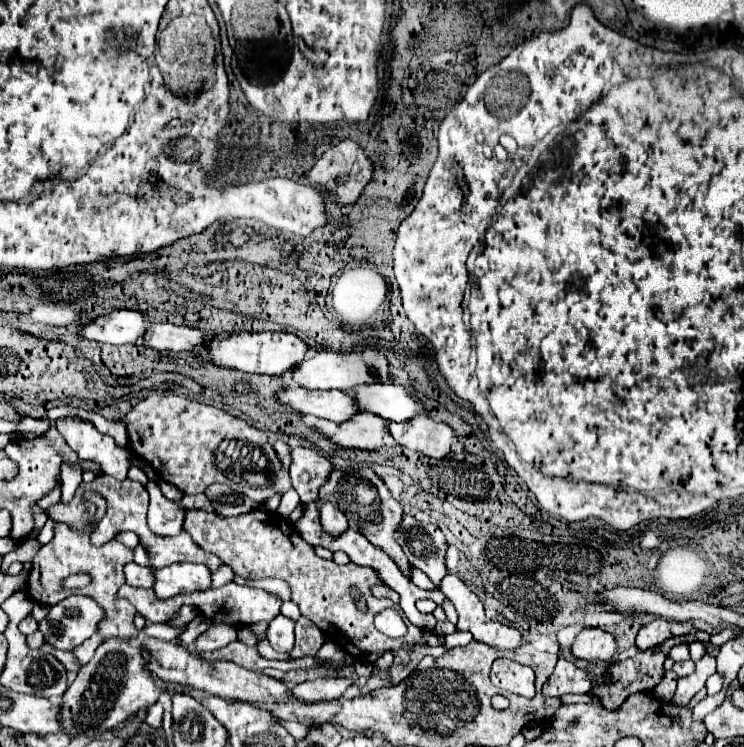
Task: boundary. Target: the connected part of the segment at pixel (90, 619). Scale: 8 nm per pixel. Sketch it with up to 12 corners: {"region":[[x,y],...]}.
{"region":[[74,594],[52,606],[38,630],[56,650],[74,650],[102,614]]}

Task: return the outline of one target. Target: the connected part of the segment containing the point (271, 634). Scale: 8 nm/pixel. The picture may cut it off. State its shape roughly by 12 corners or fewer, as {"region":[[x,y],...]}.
{"region":[[278,614],[266,640],[276,652],[294,647],[294,620]]}

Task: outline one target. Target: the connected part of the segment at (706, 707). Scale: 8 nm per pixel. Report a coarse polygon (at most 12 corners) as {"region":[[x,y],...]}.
{"region":[[707,696],[693,708],[693,716],[703,720],[722,700]]}

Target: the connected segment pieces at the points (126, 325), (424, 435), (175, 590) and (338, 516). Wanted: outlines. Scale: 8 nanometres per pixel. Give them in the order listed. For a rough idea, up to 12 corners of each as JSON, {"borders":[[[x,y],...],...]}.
{"borders":[[[116,310],[80,330],[102,344],[138,344],[150,318]],[[418,416],[390,422],[400,446],[438,460],[458,442],[452,426]],[[172,564],[154,570],[160,598],[204,592],[212,572],[202,564]],[[328,500],[320,502],[320,522],[330,534],[348,528],[342,510]]]}

